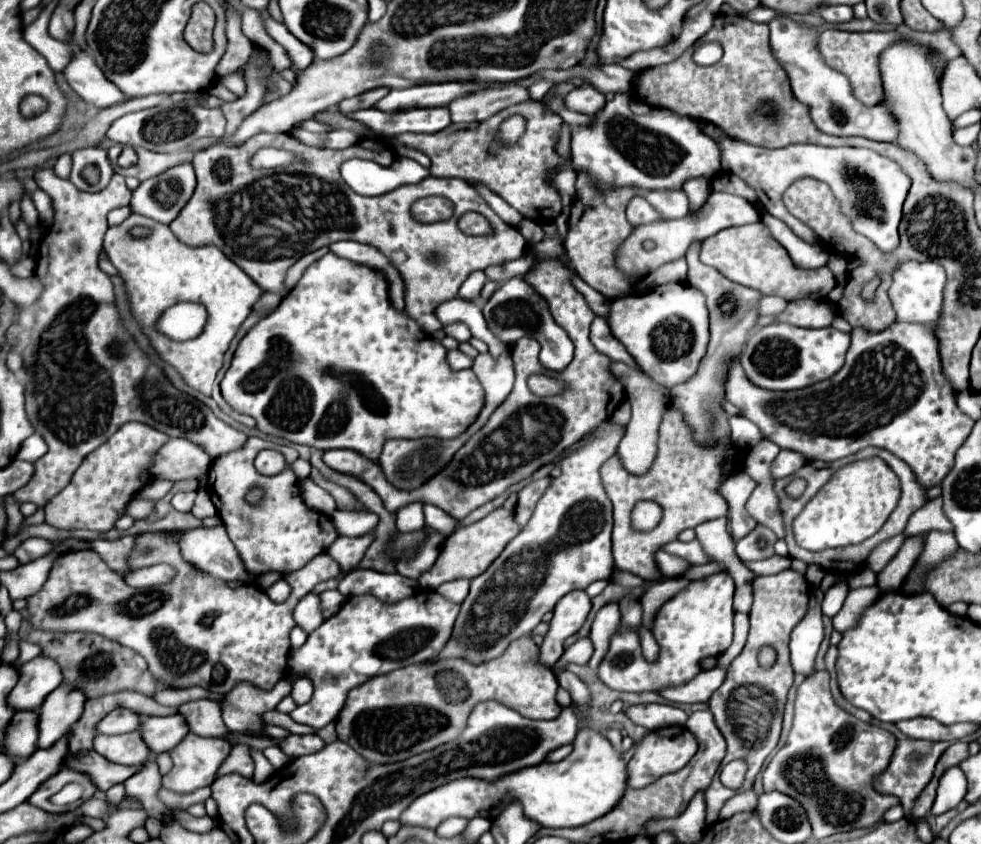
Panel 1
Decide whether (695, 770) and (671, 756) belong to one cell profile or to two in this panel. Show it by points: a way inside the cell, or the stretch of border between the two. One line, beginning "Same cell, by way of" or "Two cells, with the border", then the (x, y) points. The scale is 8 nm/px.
Two cells, with the border (627, 788), (641, 789), (647, 787), (660, 777), (668, 773), (680, 771), (680, 769), (688, 765), (698, 752), (699, 745), (697, 737), (685, 726)

